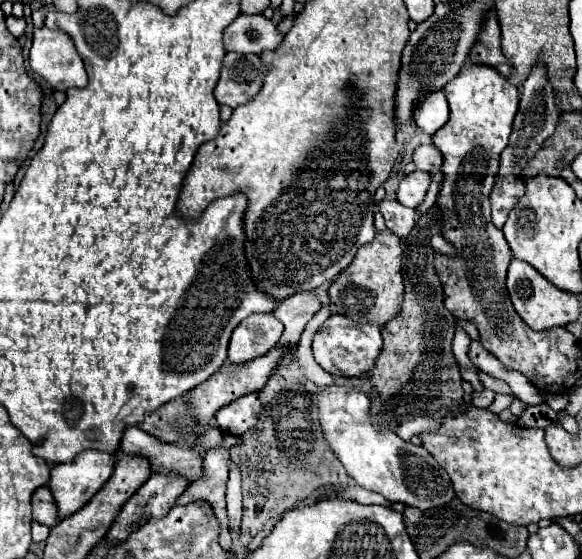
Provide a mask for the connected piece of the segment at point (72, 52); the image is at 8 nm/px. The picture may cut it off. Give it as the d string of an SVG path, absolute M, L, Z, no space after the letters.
M36 28L28 62L32 72L42 76L54 90L66 92L68 88L88 82L82 58L72 38L62 30Z

